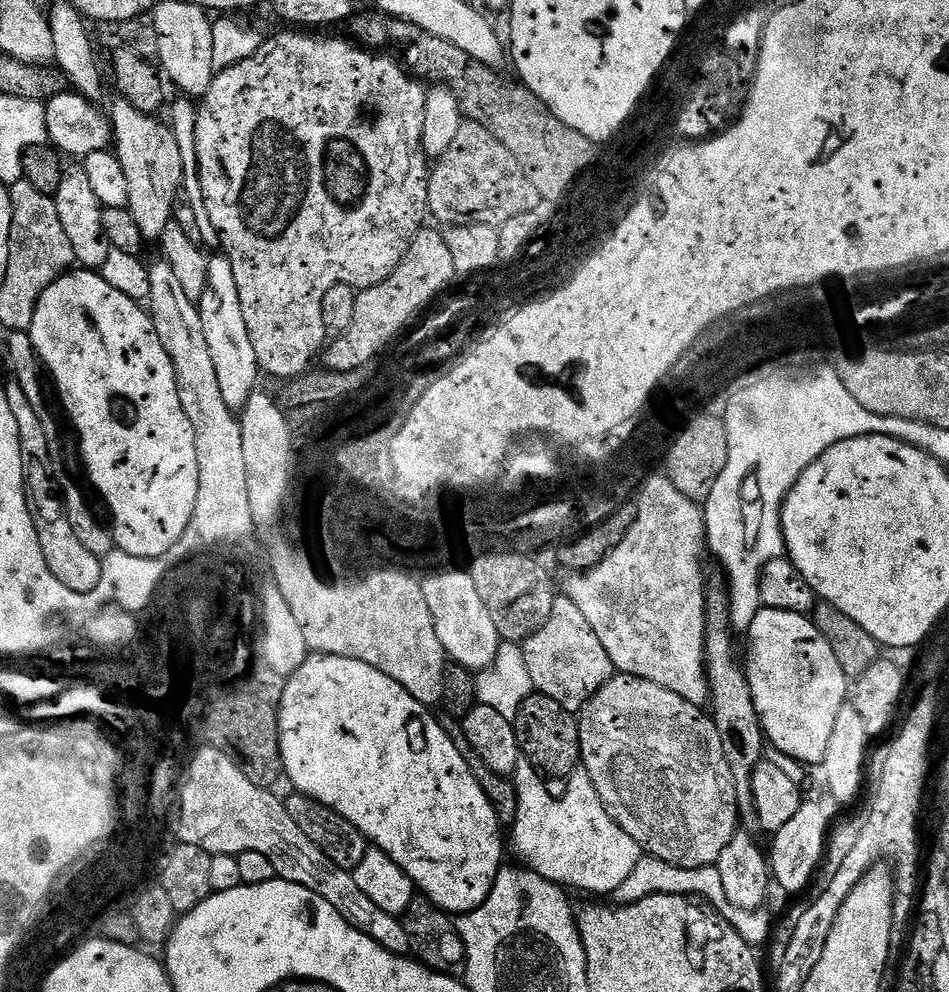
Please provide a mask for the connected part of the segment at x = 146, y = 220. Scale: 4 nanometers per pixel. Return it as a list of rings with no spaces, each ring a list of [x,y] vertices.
[[[116,98],[110,111],[110,123],[114,135],[114,151],[122,162],[122,174],[126,174],[126,183],[130,194],[128,212],[134,214],[134,222],[138,222],[138,230],[142,230],[145,241],[159,242],[164,236],[166,226],[173,223],[174,209],[181,199],[183,186],[182,153],[175,141],[171,127],[164,124],[155,115],[138,110],[128,100]]]

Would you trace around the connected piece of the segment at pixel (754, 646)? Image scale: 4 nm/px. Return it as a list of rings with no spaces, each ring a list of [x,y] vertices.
[[[761,607],[754,622],[748,627],[746,639],[746,673],[767,743],[771,747],[773,744],[782,755],[792,760],[819,765],[826,754],[826,746],[830,746],[830,734],[834,734],[838,710],[844,708],[850,696],[849,677],[844,675],[842,666],[838,666],[838,658],[834,658],[830,642],[807,615],[766,607]]]

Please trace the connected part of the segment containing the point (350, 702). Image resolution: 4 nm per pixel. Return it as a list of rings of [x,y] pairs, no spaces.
[[[309,655],[308,660],[302,662],[302,666],[298,666],[298,670],[294,670],[294,674],[287,677],[283,684],[284,693],[281,694],[280,700],[278,699],[280,749],[284,776],[292,779],[292,784],[296,787],[293,789],[299,795],[314,798],[322,802],[322,806],[330,806],[330,810],[342,814],[342,818],[346,818],[346,822],[354,825],[369,845],[381,848],[391,860],[398,862],[398,866],[402,866],[402,870],[412,883],[436,908],[449,914],[463,914],[482,906],[501,870],[500,859],[504,856],[504,848],[506,852],[506,840],[505,837],[504,840],[500,837],[502,825],[490,798],[486,798],[478,778],[472,773],[472,768],[462,758],[454,742],[447,737],[447,732],[439,725],[437,717],[433,713],[428,713],[431,712],[429,705],[415,700],[402,686],[398,686],[398,682],[394,682],[394,678],[382,674],[382,670],[374,670],[374,666],[366,666],[366,662],[341,656]]]

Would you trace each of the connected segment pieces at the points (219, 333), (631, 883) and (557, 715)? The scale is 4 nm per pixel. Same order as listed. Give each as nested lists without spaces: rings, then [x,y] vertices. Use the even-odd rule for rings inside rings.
[[[216,255],[208,261],[208,289],[198,301],[198,307],[202,330],[206,330],[206,342],[210,345],[210,355],[214,357],[214,371],[218,373],[218,387],[222,390],[222,398],[226,401],[226,406],[242,410],[248,405],[253,392],[257,391],[256,379],[261,379],[262,373],[254,354],[254,342],[250,342],[250,330],[246,330],[242,302],[238,302],[238,282],[234,282],[234,266],[230,266],[227,256]]]
[[[641,855],[638,866],[634,866],[633,872],[630,873],[630,878],[626,878],[626,882],[622,882],[622,886],[618,886],[614,900],[617,905],[633,904],[635,900],[658,894],[699,898],[711,904],[718,914],[722,914],[722,918],[726,918],[726,922],[730,922],[732,929],[746,943],[753,946],[769,943],[770,924],[768,928],[768,920],[763,916],[765,913],[760,910],[734,906],[734,902],[730,902],[730,898],[726,898],[726,886],[722,886],[722,874],[714,866],[710,868],[683,868],[682,866],[674,866],[665,860],[659,860],[656,856]]]
[[[533,691],[522,701],[514,723],[523,759],[530,761],[541,777],[564,782],[581,767],[579,719],[558,706],[554,698]]]

